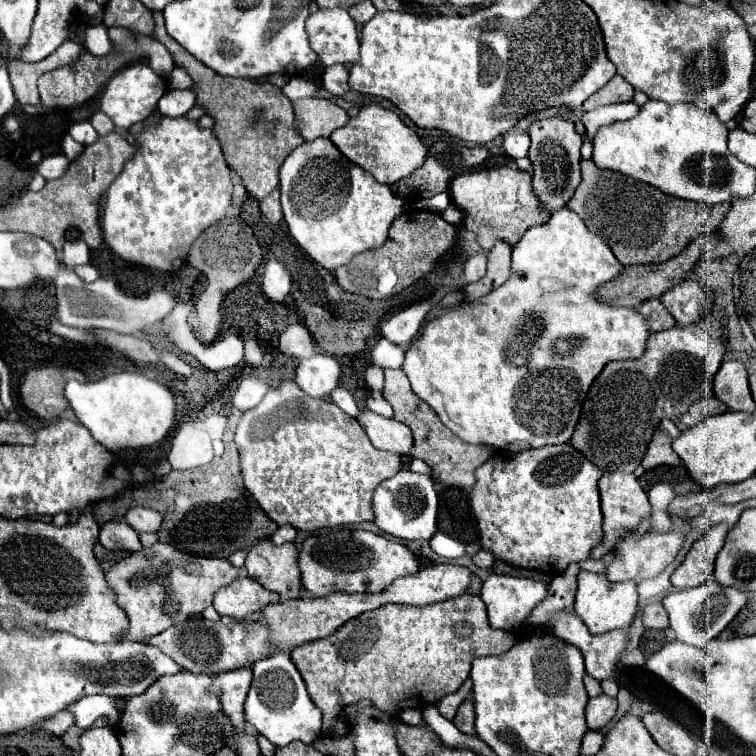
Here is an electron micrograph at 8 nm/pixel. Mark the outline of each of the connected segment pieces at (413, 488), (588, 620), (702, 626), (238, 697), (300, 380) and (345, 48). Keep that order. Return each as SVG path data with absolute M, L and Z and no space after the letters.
M402 469L394 477L382 481L372 495L374 523L388 535L394 535L404 541L414 539L432 539L438 531L438 493L434 481L428 475Z
M580 571L578 573L578 591L574 601L576 615L584 621L584 625L594 635L602 635L614 629L630 627L634 615L638 609L638 591L634 581L622 581L622 583L610 583L606 575Z
M714 579L704 581L704 585L698 585L694 589L674 591L664 597L664 609L670 617L670 627L676 633L678 641L684 641L688 645L704 649L710 639L714 639L734 617L736 613L746 605L748 593L742 593L732 587L722 587Z
M236 669L228 673L218 673L210 685L210 693L216 693L222 705L222 713L232 721L236 729L244 729L244 701L250 689L252 669Z
M316 353L300 359L294 381L310 397L328 397L340 379L340 363L332 355Z
M318 9L306 19L306 33L310 37L310 47L316 51L318 59L322 65L334 65L334 63L344 63L352 65L358 61L360 53L360 41L358 41L358 29L352 17L348 15L346 9Z

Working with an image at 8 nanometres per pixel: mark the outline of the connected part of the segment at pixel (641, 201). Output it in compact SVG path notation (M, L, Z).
M582 161L582 183L578 185L574 197L568 201L568 207L576 211L588 229L602 237L610 249L614 251L616 259L622 265L646 265L646 263L664 263L670 257L678 255L692 239L696 239L702 233L712 233L718 229L718 225L724 221L730 203L718 203L718 205L708 205L708 203L696 203L696 201L686 201L678 199L672 195L662 193L660 189L654 189L648 183L634 181L628 175L616 173L616 171L600 171L592 161Z

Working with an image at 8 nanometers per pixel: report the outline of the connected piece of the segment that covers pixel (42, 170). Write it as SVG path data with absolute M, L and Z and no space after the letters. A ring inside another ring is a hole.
M52 155L52 157L46 157L40 161L38 165L38 173L44 177L44 179L58 179L64 175L64 171L68 169L68 159L64 155Z

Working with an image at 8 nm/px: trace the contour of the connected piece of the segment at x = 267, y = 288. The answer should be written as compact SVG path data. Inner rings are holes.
M270 259L264 265L264 273L262 273L262 289L266 293L268 299L282 303L290 289L292 289L292 277L290 273L284 269L284 265L276 259Z

